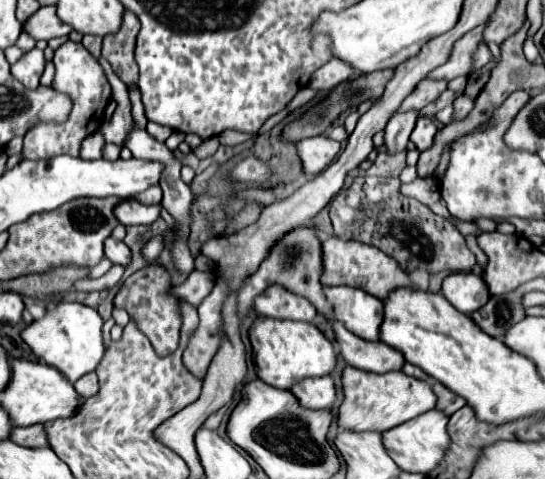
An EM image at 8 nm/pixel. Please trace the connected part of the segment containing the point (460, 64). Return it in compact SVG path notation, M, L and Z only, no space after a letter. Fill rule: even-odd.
M485 25L475 27L473 31L463 35L455 43L449 61L445 65L433 69L429 73L429 79L447 79L447 81L451 81L451 79L455 79L459 75L469 75L469 71L473 67L473 53L477 51L479 43L483 41L483 29L485 29Z

